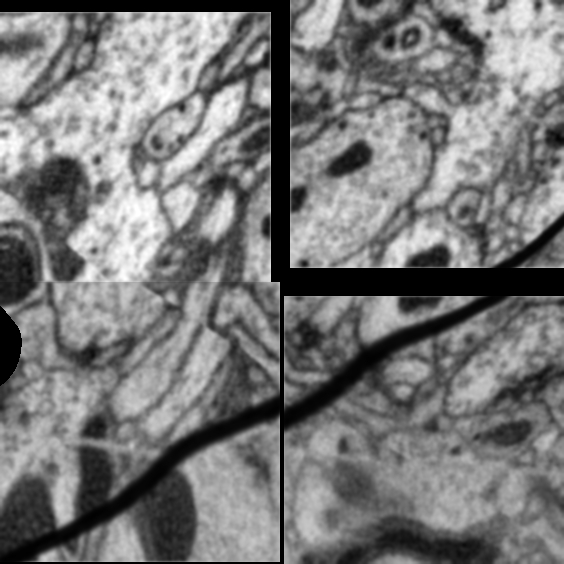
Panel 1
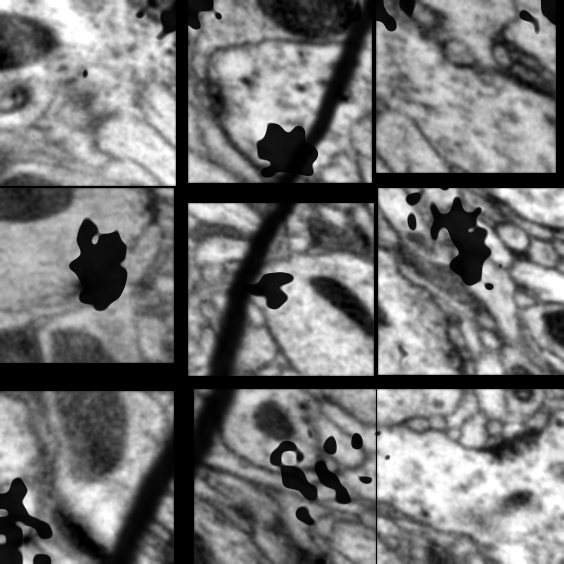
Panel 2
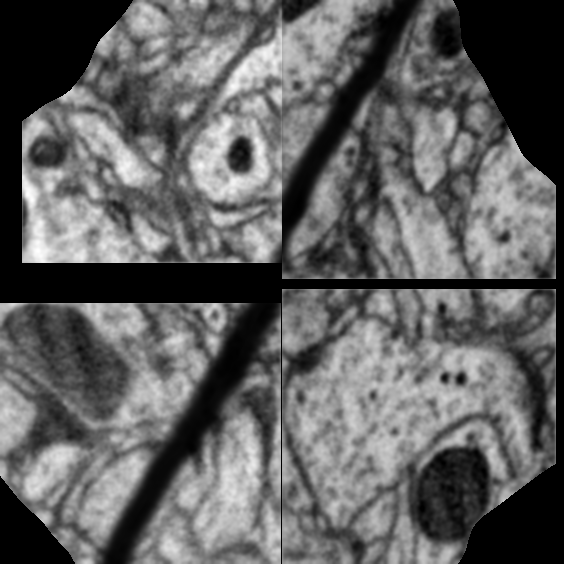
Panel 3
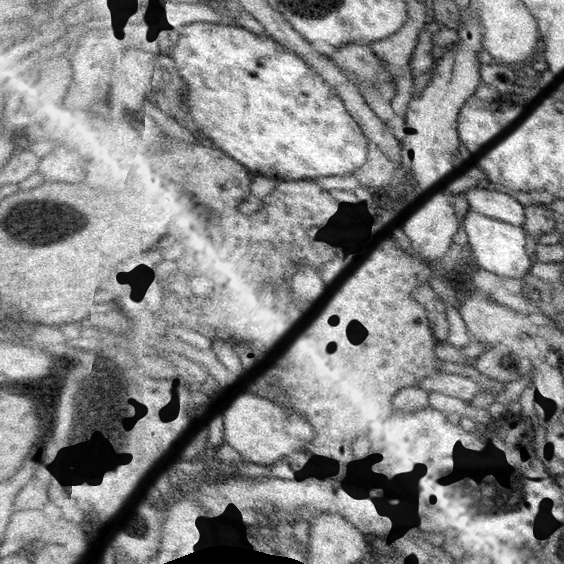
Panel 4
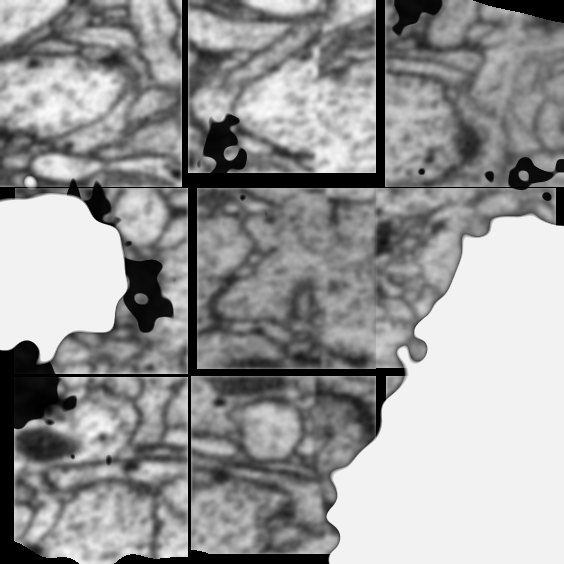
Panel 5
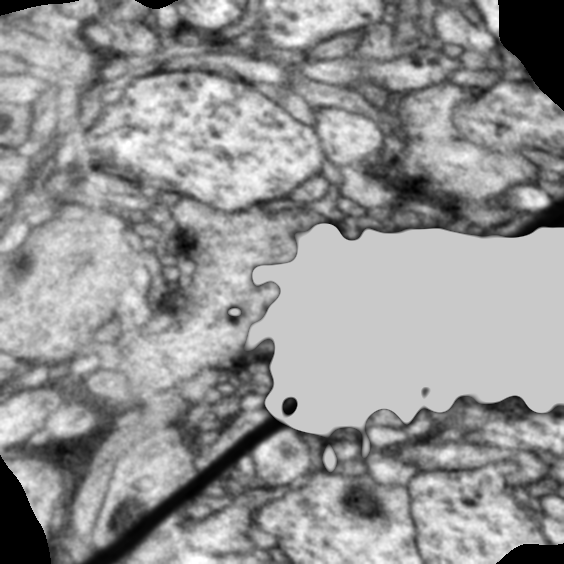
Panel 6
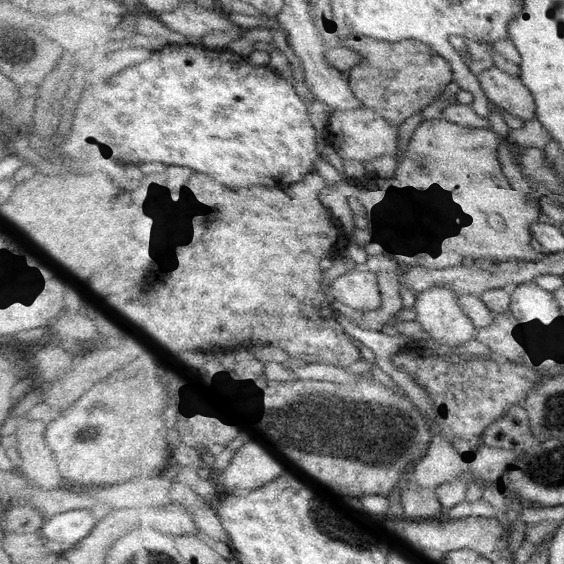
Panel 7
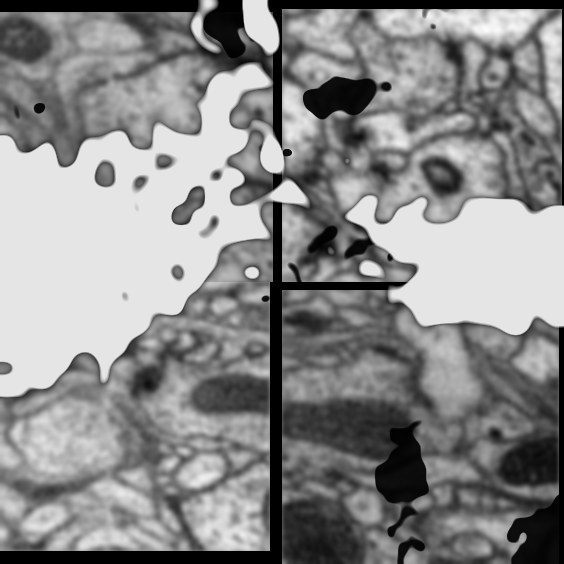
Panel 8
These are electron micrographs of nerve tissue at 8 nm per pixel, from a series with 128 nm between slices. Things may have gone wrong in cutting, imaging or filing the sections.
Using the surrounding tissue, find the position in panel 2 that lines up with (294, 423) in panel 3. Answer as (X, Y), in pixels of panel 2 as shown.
(238, 146)

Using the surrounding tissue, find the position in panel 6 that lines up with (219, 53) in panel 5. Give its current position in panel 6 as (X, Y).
(346, 96)

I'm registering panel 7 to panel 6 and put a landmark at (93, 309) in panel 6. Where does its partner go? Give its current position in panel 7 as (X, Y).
(88, 267)

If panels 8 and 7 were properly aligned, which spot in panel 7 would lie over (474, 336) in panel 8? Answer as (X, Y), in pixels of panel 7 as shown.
(488, 338)

